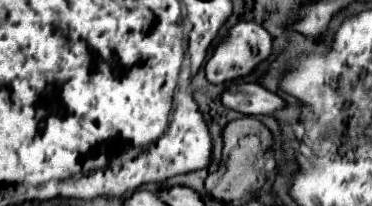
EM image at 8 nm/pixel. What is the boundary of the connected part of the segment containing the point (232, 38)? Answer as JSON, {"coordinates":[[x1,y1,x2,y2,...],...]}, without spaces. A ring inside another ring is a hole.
{"coordinates":[[238,22,222,36,218,46,214,48,212,58,204,66,206,78,212,84,228,84,232,80,252,72,254,66,260,60,264,60,270,52,272,52,272,38,270,38,270,34,262,26,258,26,256,22]]}

